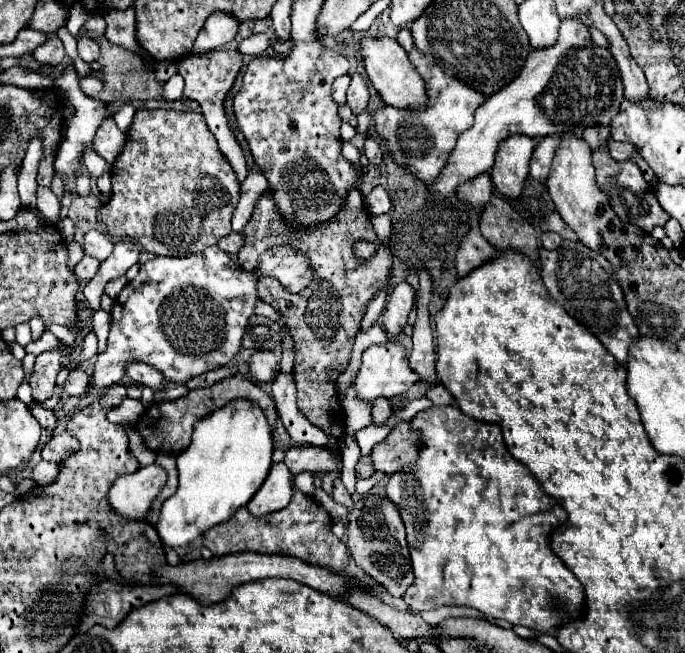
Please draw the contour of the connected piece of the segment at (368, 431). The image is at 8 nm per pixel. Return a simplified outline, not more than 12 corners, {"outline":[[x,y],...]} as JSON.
{"outline":[[368,426],[356,432],[355,438],[362,453],[369,455],[376,440],[374,429]]}

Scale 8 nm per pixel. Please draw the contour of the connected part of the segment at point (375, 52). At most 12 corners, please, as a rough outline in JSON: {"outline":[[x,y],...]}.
{"outline":[[362,37],[360,55],[386,105],[424,107],[424,79],[396,39]]}

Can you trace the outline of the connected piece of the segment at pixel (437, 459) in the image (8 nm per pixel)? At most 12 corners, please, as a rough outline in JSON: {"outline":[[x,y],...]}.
{"outline":[[454,405],[386,485],[414,611],[554,631],[584,589],[568,513]]}

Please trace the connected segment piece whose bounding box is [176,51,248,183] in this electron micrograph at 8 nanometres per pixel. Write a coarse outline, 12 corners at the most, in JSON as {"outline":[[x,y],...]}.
{"outline":[[214,51],[178,61],[184,97],[202,107],[208,129],[238,181],[246,157],[228,125],[224,101],[242,53]]}

